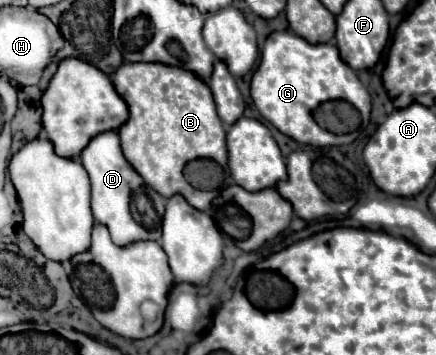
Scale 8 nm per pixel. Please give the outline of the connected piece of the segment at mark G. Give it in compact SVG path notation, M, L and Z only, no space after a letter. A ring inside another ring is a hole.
M274 31L268 35L262 47L260 65L252 75L250 93L260 115L266 121L270 121L280 133L296 139L298 143L314 147L339 147L345 143L350 144L360 135L358 132L350 133L360 127L360 115L365 127L370 122L371 97L362 87L356 73L340 59L336 45L334 43L312 45L292 31ZM332 99L344 99L344 101L332 101ZM328 131L348 133L348 136L335 135Z

